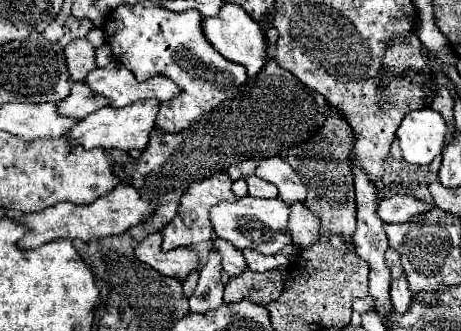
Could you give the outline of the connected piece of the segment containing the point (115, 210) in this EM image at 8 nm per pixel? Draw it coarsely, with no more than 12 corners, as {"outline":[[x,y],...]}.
{"outline":[[134,185],[88,205],[58,203],[26,213],[36,239],[104,239],[144,223],[154,205]]}

